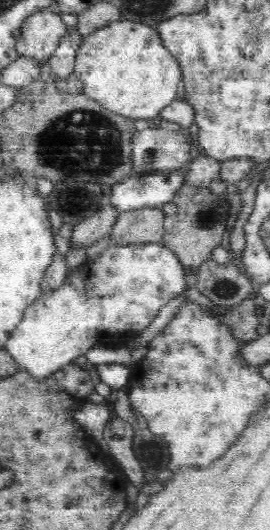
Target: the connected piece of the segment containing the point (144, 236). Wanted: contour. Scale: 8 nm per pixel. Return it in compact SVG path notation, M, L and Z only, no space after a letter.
M157 206L123 211L112 227L110 239L121 243L157 243L167 230L163 228L163 219L165 214Z

